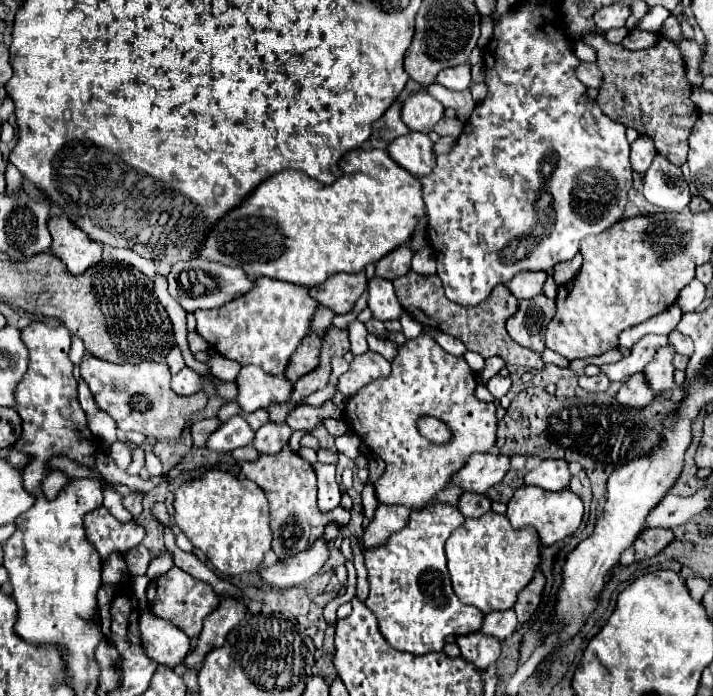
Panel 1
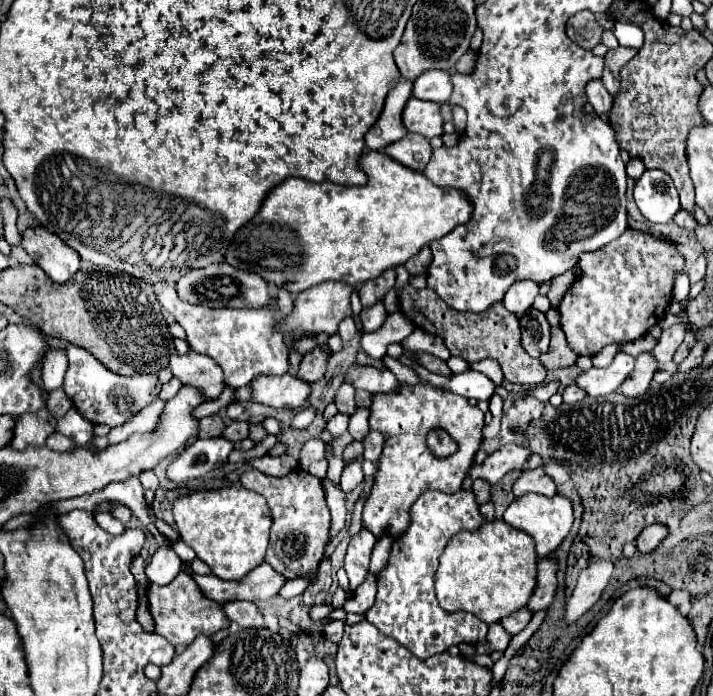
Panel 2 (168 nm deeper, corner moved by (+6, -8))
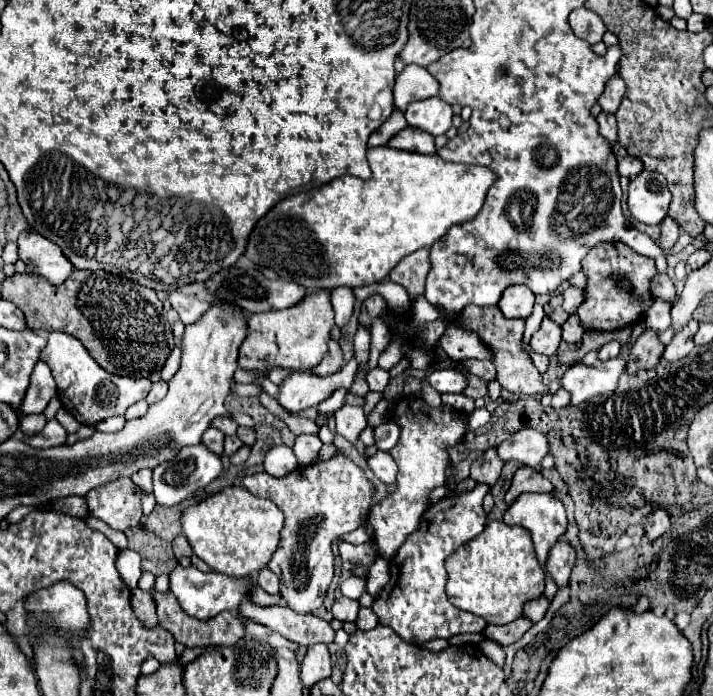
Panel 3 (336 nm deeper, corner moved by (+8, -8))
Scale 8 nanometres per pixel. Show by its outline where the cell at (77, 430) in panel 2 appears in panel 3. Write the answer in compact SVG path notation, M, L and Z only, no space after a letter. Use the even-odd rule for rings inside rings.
M49 420L47 426L43 428L43 432L33 438L25 438L27 444L31 446L39 446L39 448L51 448L51 446L61 446L67 440L67 430L57 422L57 420Z

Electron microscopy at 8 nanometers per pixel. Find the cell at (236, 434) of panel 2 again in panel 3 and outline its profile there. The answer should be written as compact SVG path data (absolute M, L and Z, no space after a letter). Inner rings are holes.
M209 428L207 434L203 434L203 444L215 454L223 452L223 440L225 440L225 434L217 428Z

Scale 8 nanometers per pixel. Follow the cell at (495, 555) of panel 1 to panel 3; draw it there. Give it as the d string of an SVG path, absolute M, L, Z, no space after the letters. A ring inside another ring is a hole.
M489 522L477 538L459 546L445 560L445 568L449 574L449 580L445 586L449 602L459 610L485 618L487 624L507 624L507 622L519 618L523 614L521 612L523 604L539 598L545 588L545 572L541 570L541 566L535 558L535 550L531 546L531 536L521 526L509 526L505 522Z

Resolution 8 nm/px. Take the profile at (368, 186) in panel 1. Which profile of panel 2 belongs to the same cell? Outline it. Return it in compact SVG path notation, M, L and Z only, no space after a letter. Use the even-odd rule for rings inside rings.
M365 152L361 168L369 176L365 186L341 186L333 182L315 184L301 178L287 178L281 182L269 192L257 216L237 232L225 262L247 272L257 272L275 286L289 286L295 282L295 286L299 284L307 290L325 280L339 280L357 286L381 276L389 268L405 264L419 254L423 246L443 238L455 226L467 224L473 216L473 204L461 194L461 190L437 186L429 182L423 172L415 172L395 162L385 152Z

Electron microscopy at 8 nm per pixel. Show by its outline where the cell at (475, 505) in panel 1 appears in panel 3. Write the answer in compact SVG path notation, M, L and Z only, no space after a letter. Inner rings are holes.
M491 448L471 464L471 478L477 484L493 486L497 482L497 478L501 476L501 468L503 468L503 462L499 462L495 448Z

